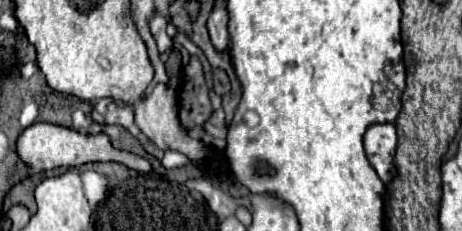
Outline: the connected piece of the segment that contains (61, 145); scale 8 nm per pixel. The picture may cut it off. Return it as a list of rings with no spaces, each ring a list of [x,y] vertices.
[[[32,124],[32,126],[28,126],[20,134],[16,146],[18,146],[18,156],[24,164],[43,171],[60,168],[60,166],[74,168],[74,166],[82,166],[86,162],[120,162],[120,164],[126,164],[128,168],[138,170],[138,172],[150,172],[152,170],[152,166],[146,158],[114,148],[106,134],[96,134],[96,136],[80,134],[72,128],[56,124]]]

